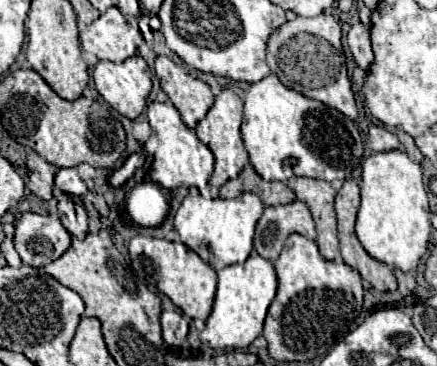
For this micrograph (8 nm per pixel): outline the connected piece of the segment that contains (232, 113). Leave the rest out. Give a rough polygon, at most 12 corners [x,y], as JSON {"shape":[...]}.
{"shape":[[222,90],[195,128],[216,160],[220,188],[248,164],[240,136],[244,102]]}

